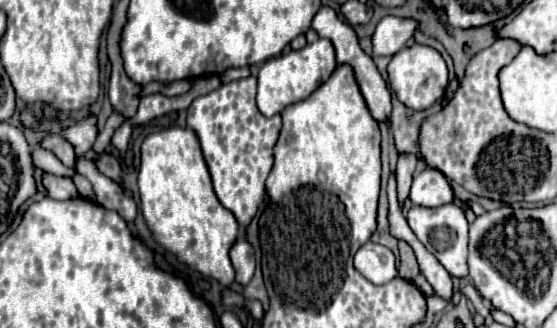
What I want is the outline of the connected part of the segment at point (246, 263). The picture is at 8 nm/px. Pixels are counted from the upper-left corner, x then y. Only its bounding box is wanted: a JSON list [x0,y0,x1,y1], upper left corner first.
[231,233,255,287]

